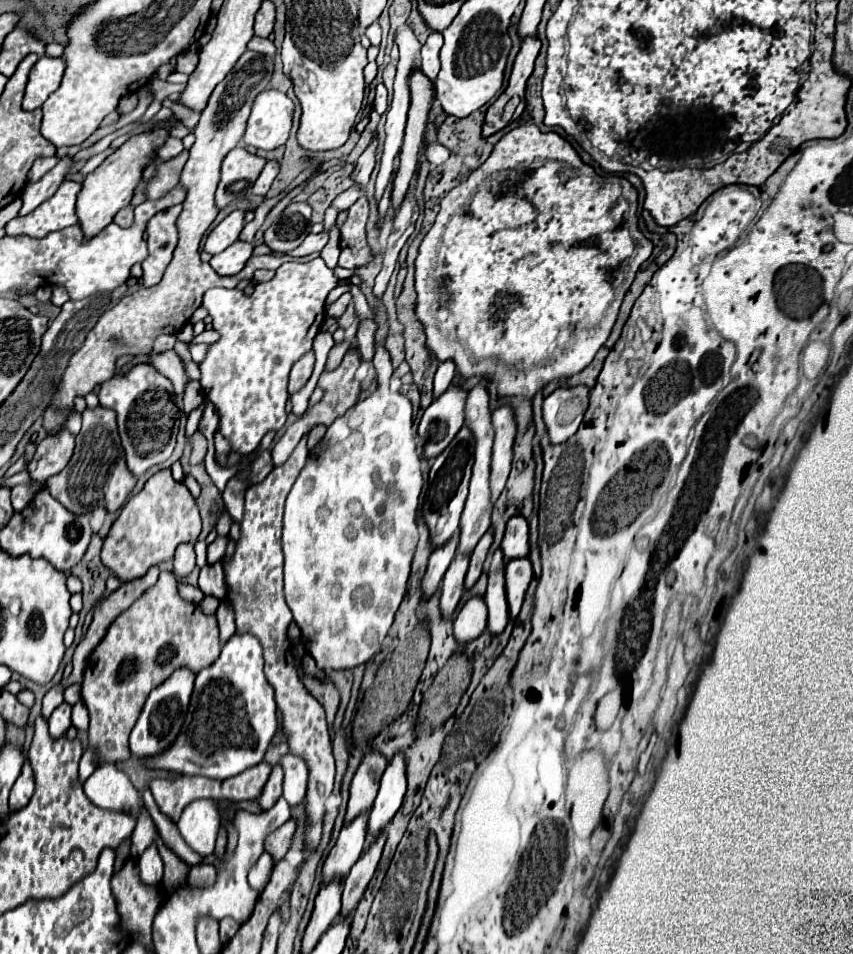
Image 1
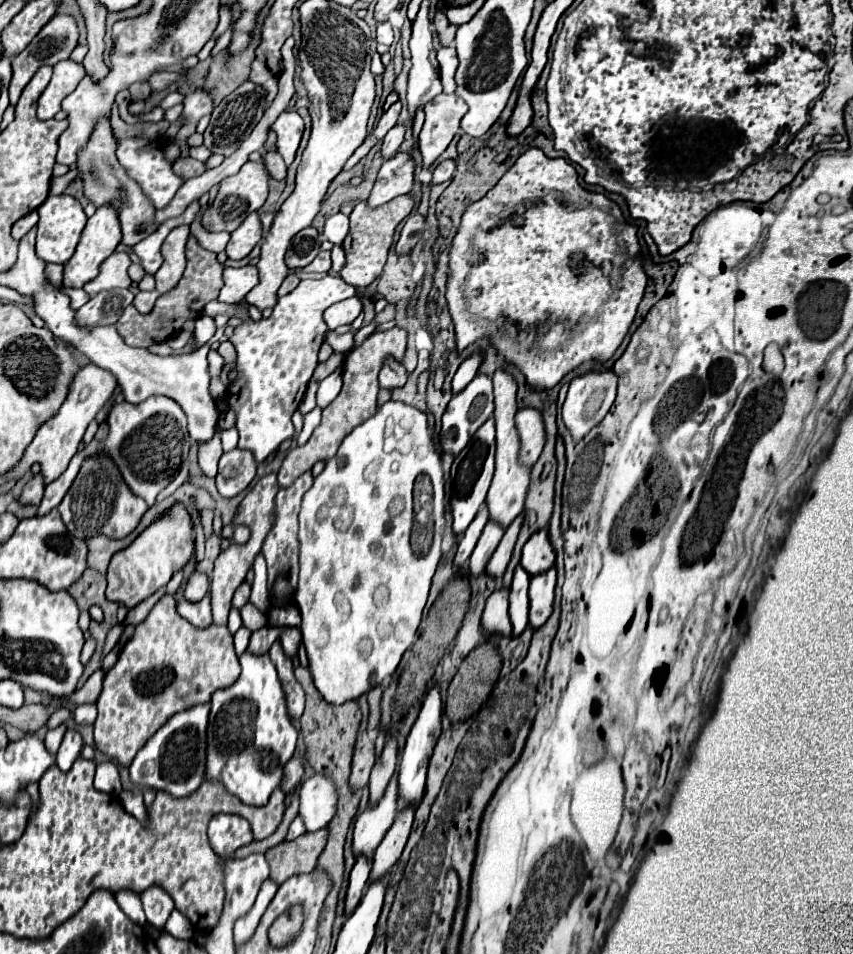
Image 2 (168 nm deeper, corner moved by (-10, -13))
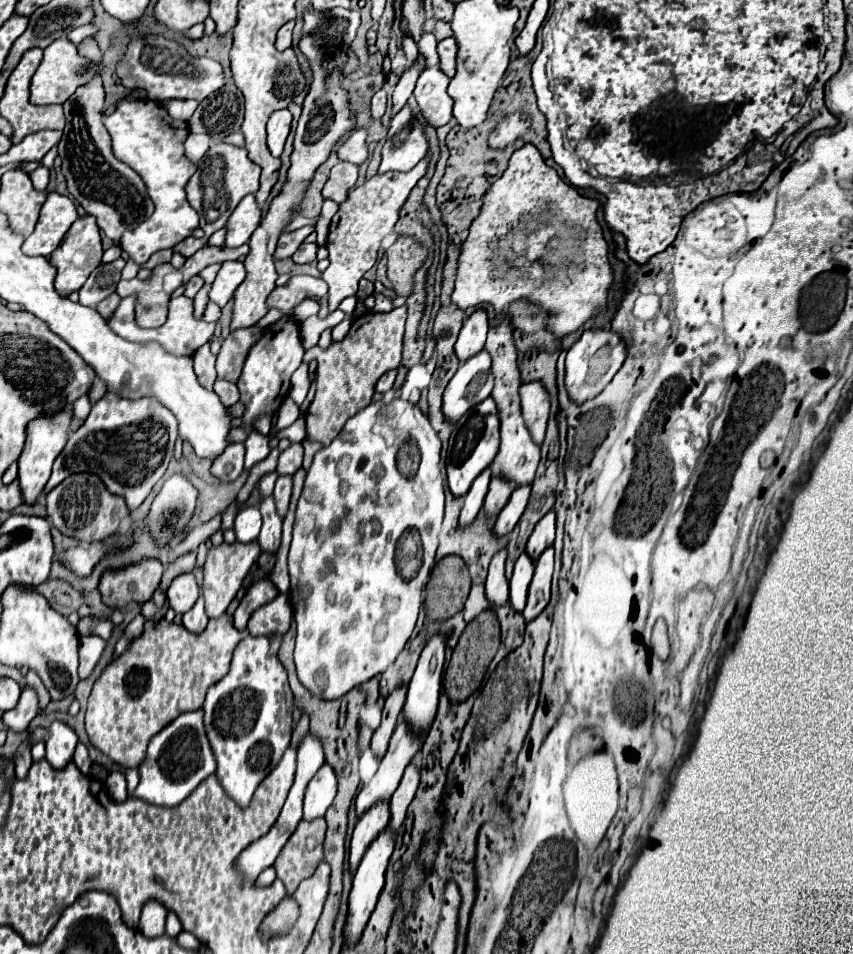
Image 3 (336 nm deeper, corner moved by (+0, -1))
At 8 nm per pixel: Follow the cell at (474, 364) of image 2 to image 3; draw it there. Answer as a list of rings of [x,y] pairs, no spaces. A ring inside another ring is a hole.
[[[476,311],[464,323],[460,337],[454,345],[454,351],[456,351],[456,357],[460,359],[460,363],[464,363],[472,355],[476,355],[480,349],[484,349],[486,333],[488,333],[488,317],[484,311]]]

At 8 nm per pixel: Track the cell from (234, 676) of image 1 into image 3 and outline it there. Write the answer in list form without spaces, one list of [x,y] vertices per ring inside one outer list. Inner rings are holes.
[[[246,635],[234,649],[228,675],[224,679],[220,679],[220,683],[214,683],[208,689],[208,695],[206,695],[206,701],[202,707],[204,709],[206,735],[208,735],[212,753],[214,753],[216,763],[218,763],[216,777],[222,783],[224,791],[240,807],[248,807],[248,803],[250,803],[256,787],[260,785],[260,781],[282,759],[284,751],[288,749],[290,735],[292,735],[292,715],[290,715],[290,709],[294,705],[292,691],[288,687],[286,669],[282,667],[278,657],[268,651],[268,645],[270,645],[270,639],[264,635],[260,635],[260,637]]]

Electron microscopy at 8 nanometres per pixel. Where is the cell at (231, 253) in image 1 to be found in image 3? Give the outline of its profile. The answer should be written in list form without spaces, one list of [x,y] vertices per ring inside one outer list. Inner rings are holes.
[[[224,261],[208,293],[210,301],[214,301],[218,307],[224,307],[234,295],[236,287],[244,281],[244,277],[246,277],[246,269],[242,261]]]

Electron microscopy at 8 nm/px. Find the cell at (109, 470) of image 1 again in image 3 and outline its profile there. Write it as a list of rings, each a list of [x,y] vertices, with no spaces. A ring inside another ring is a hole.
[[[76,473],[64,479],[64,483],[46,495],[46,507],[48,519],[62,535],[82,541],[104,541],[106,537],[118,533],[120,521],[130,515],[124,499],[120,499],[120,495],[112,495],[96,473]]]

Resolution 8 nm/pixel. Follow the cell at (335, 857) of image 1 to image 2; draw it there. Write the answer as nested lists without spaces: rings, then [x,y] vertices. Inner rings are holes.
[[[398,769],[390,779],[382,799],[376,805],[370,805],[364,813],[358,815],[354,825],[354,855],[374,855],[374,847],[386,835],[386,827],[394,823],[398,813]]]

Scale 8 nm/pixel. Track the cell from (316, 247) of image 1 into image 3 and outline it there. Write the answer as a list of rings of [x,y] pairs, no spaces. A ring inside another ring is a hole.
[[[302,243],[300,249],[292,255],[292,259],[296,263],[312,263],[316,259],[316,251],[318,251],[316,243]]]

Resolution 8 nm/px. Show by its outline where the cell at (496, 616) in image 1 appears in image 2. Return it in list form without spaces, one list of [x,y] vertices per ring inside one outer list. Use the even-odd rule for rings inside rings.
[[[518,567],[510,587],[510,619],[514,625],[514,637],[518,637],[528,625],[528,585],[530,575]]]

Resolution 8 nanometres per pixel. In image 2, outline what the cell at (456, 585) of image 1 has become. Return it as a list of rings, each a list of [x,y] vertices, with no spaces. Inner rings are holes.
[[[488,521],[480,539],[478,539],[478,545],[468,561],[468,569],[470,569],[470,575],[478,575],[478,571],[484,571],[486,569],[486,563],[490,561],[492,553],[496,551],[500,539],[504,535],[504,527],[500,527],[496,521]]]

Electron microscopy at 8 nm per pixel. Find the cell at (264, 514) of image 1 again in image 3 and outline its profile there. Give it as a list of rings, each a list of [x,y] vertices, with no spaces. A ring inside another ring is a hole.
[[[280,475],[274,487],[274,503],[276,503],[276,511],[278,515],[284,519],[288,513],[288,503],[290,503],[290,495],[292,495],[292,477]]]

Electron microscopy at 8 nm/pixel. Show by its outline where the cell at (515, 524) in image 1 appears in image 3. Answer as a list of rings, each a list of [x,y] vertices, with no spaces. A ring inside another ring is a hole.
[[[550,511],[548,515],[544,515],[544,519],[540,519],[540,523],[536,523],[528,543],[526,543],[526,553],[532,555],[532,559],[536,561],[540,557],[540,553],[550,547],[554,543],[554,529],[556,529],[556,515],[554,511]]]

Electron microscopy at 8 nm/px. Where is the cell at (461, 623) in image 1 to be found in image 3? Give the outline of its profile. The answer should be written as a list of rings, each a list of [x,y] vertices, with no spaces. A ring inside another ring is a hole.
[[[506,549],[494,555],[486,577],[486,599],[496,607],[508,603],[508,579],[504,575],[504,561],[506,561]]]

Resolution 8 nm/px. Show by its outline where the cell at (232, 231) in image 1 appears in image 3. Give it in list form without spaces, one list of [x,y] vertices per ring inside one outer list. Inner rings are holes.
[[[246,195],[226,223],[226,247],[240,247],[260,225],[262,211],[254,201],[254,195]]]

